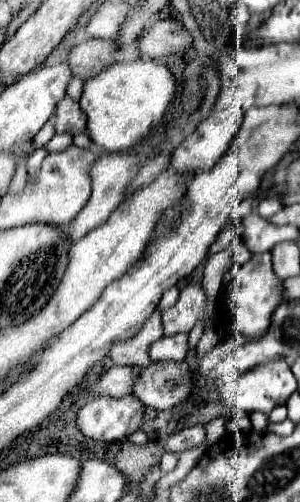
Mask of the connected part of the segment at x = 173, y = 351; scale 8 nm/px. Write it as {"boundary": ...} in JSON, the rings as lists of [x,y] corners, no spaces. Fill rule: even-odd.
{"boundary":[[[175,334],[175,336],[165,336],[157,342],[153,342],[149,348],[151,360],[153,362],[183,360],[187,356],[187,350],[189,350],[187,338],[189,338],[189,334]]]}

